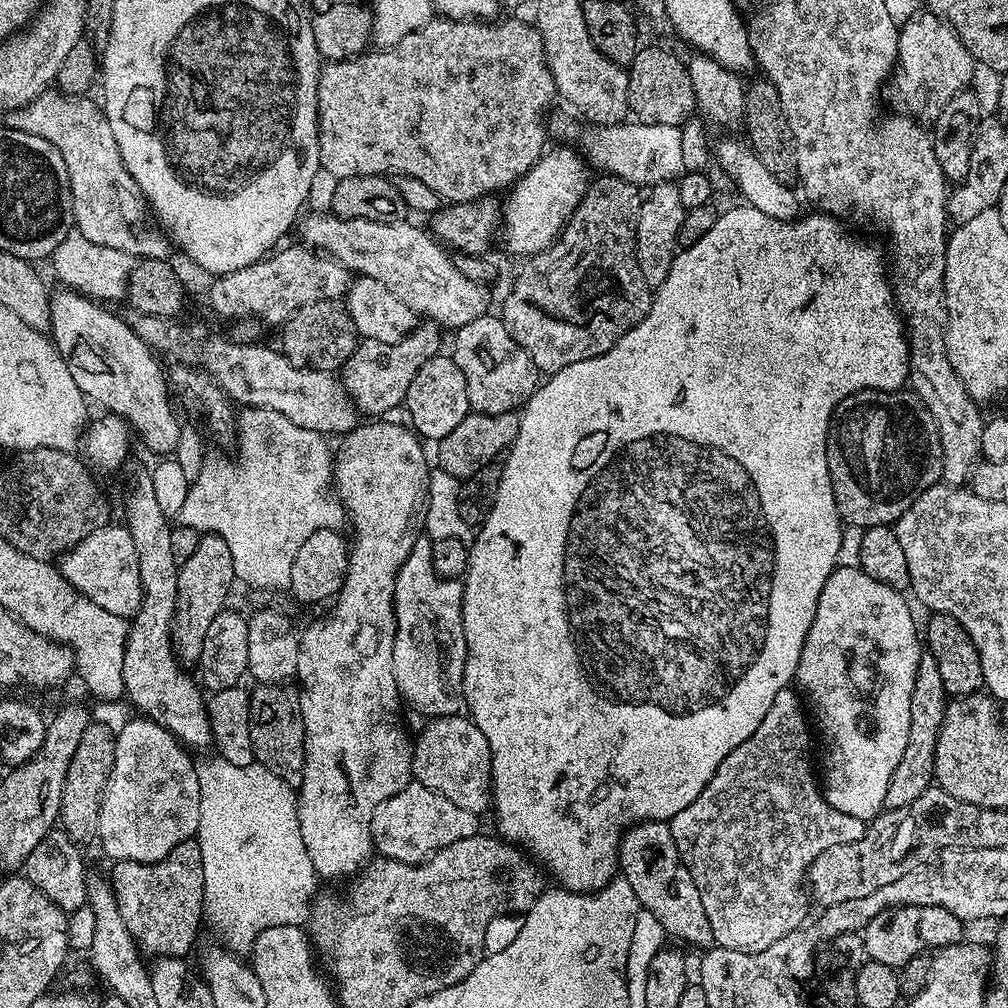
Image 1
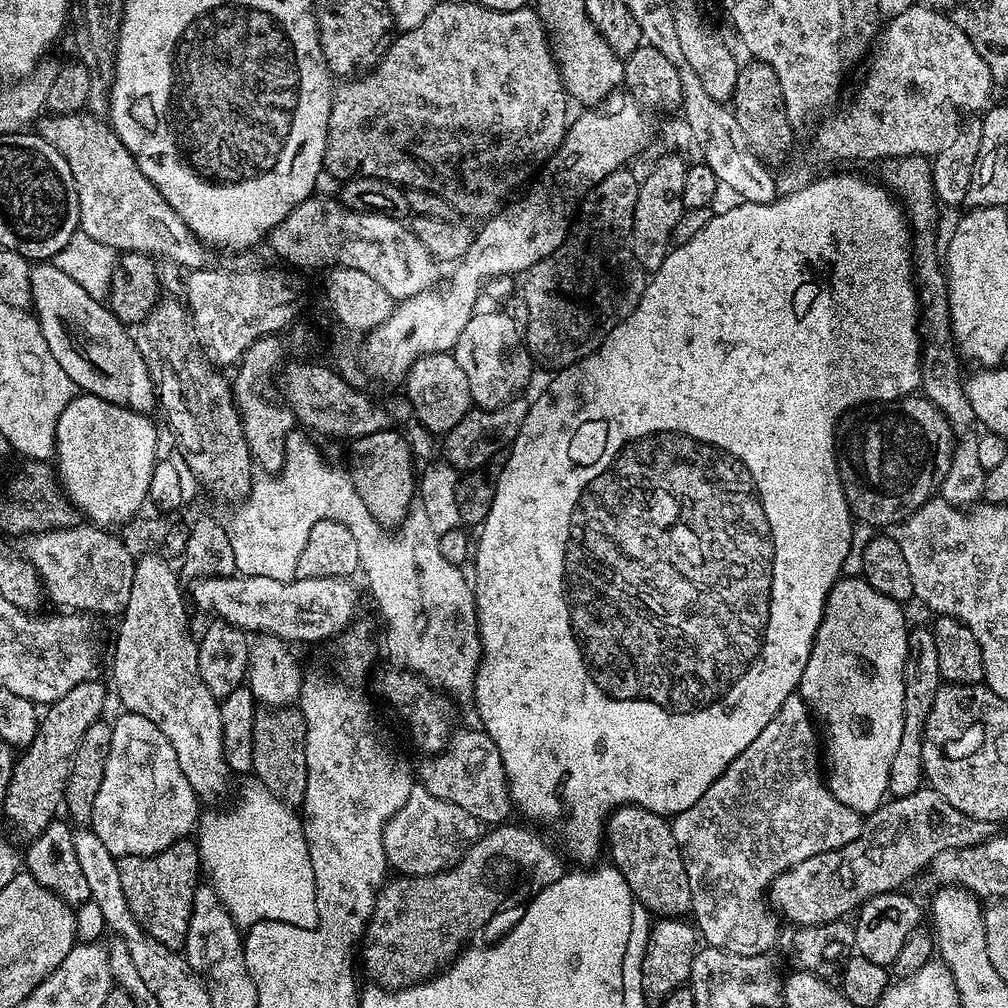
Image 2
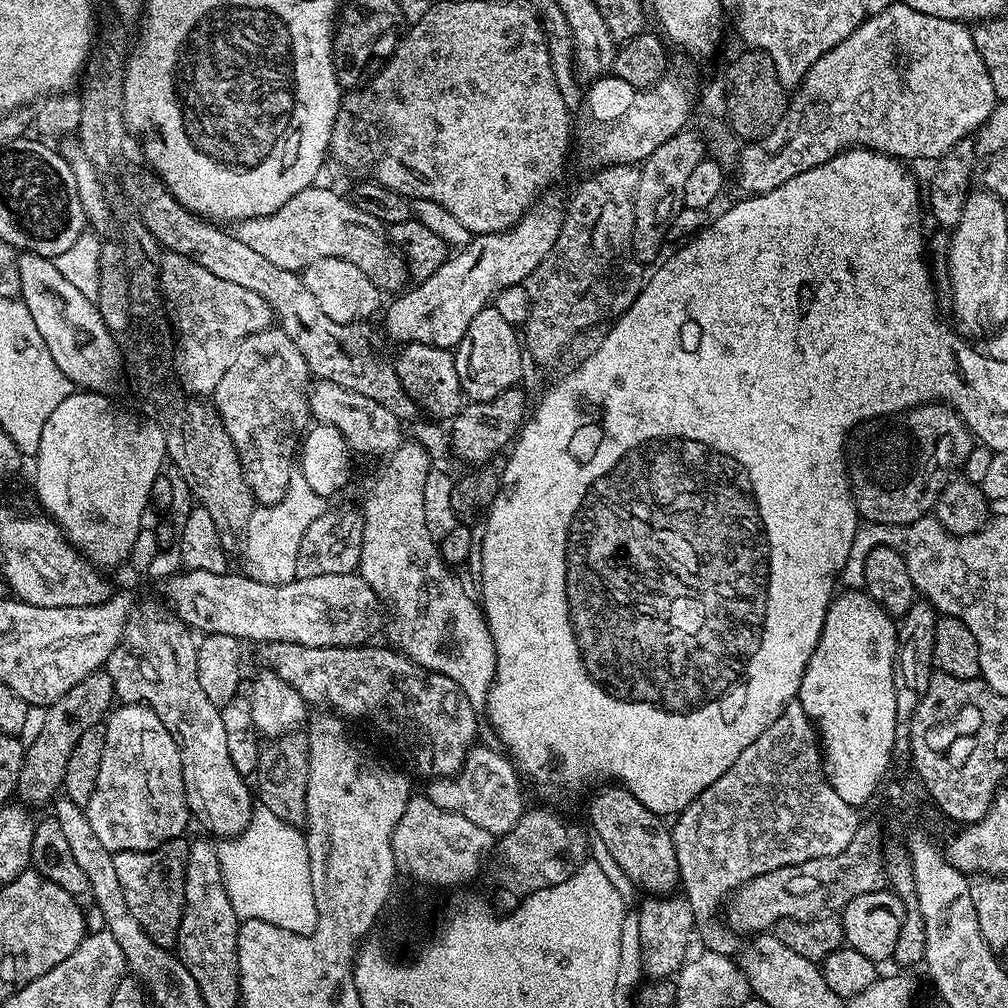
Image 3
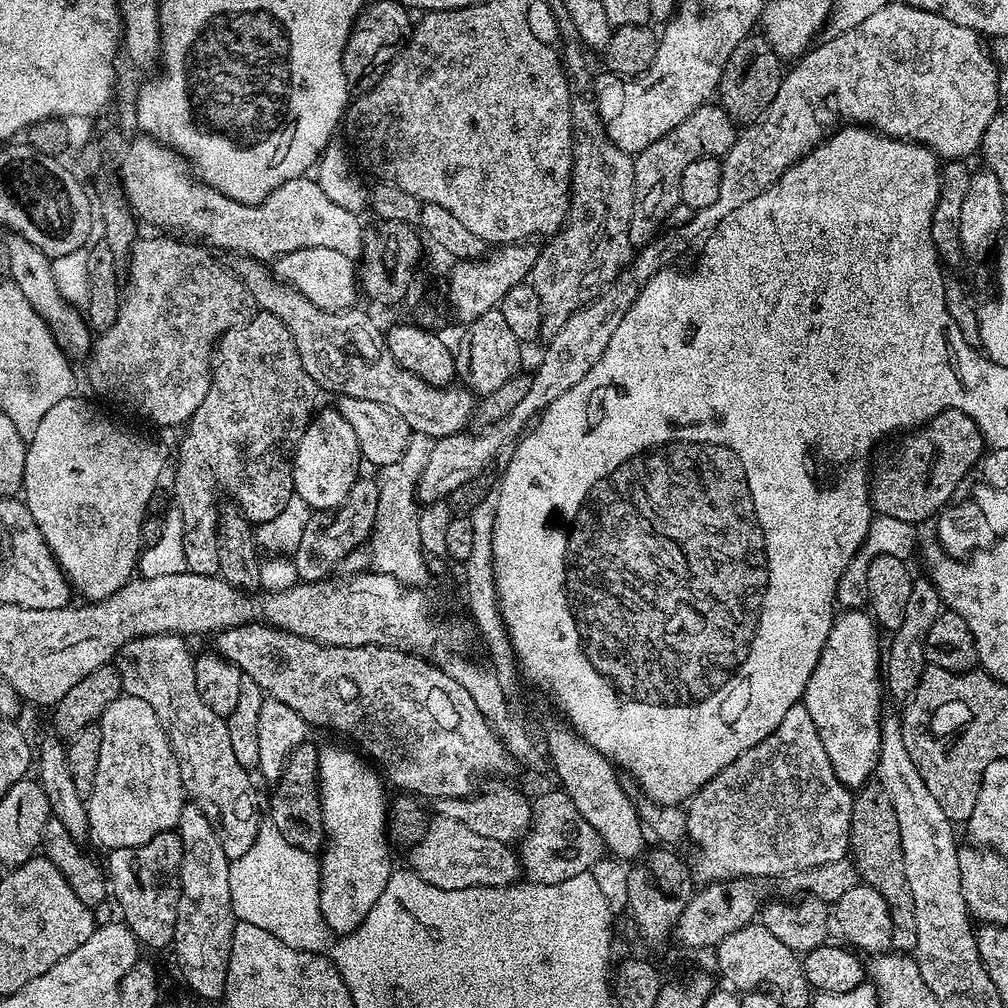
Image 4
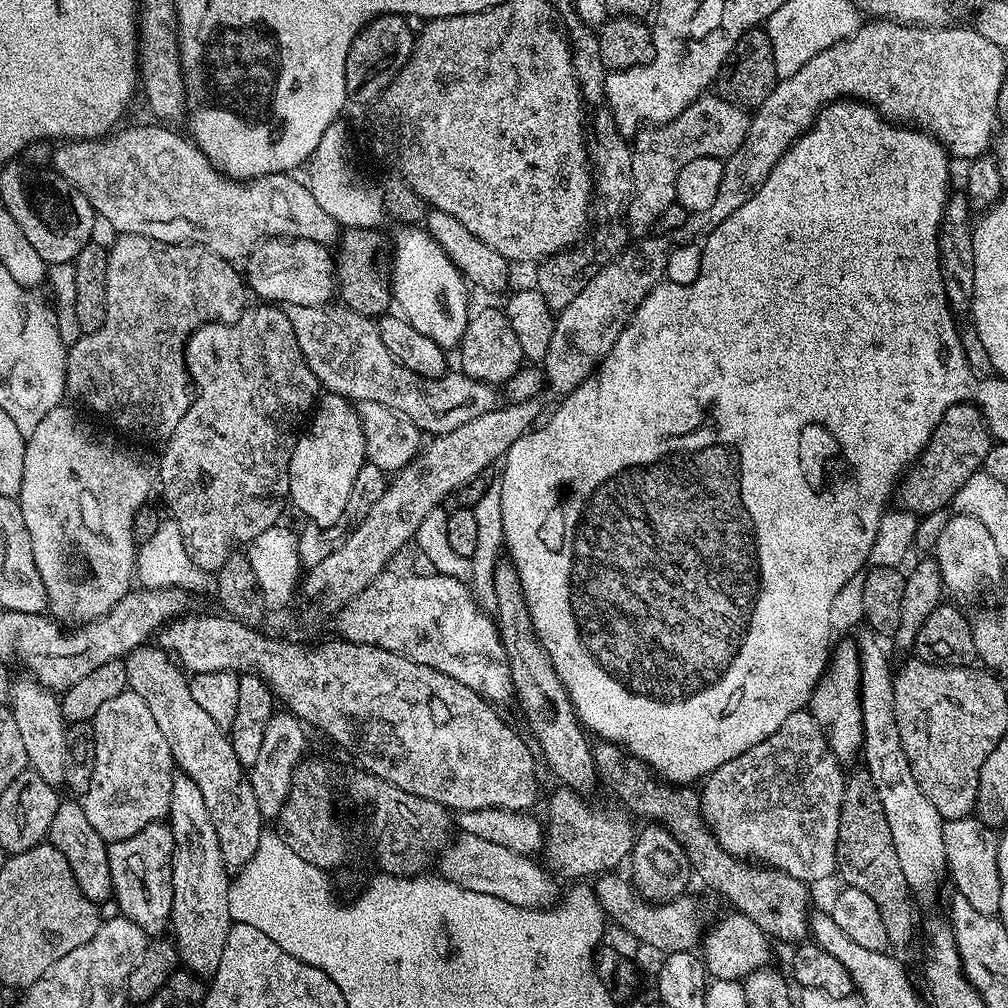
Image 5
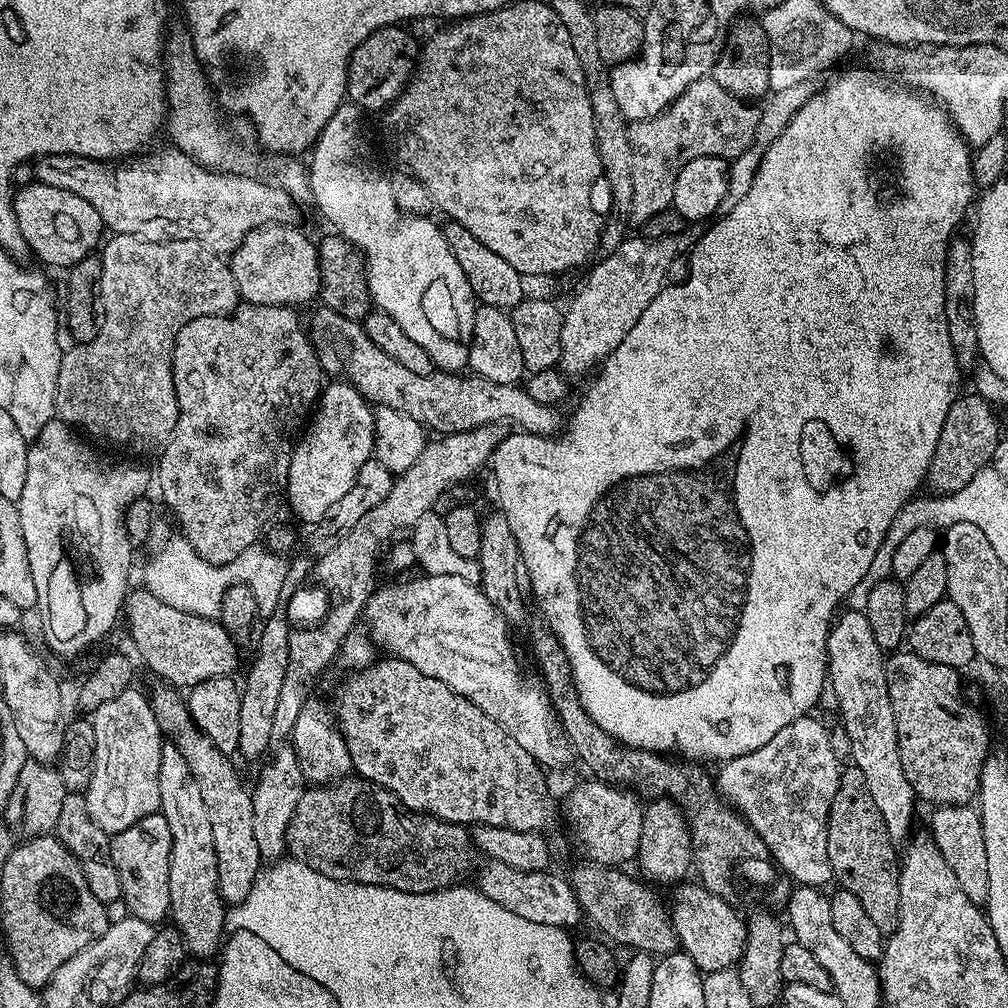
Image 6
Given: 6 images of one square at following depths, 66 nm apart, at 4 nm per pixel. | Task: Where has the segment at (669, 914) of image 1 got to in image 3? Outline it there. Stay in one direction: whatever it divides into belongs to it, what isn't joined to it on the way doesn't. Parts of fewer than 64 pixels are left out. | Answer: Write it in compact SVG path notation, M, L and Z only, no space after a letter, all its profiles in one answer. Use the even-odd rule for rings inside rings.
M609 785L588 806L588 816L593 828L591 831L594 834L596 832L613 862L636 887L644 890L647 895L671 895L680 883L671 827L663 817L638 802L627 788Z

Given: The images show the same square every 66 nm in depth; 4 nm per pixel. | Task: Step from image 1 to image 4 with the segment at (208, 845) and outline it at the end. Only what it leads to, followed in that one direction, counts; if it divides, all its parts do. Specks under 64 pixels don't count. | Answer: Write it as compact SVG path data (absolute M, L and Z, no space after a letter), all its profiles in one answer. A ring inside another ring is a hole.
M271 822L261 823L258 838L254 838L254 846L242 854L242 858L231 861L228 866L230 874L230 898L232 909L239 922L254 922L269 937L284 943L283 947L297 952L325 951L330 929L320 912L320 862L313 853L302 850L286 839Z

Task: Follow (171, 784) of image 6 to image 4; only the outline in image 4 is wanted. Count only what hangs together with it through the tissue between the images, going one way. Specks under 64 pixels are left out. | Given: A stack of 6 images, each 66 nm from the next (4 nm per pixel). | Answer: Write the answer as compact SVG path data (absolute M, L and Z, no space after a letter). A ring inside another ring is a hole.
M185 803L178 831L184 853L180 867L178 918L174 922L170 948L176 951L176 962L187 986L200 997L215 1002L224 995L228 951L238 922L230 898L230 861L222 850L222 842L218 842L218 834L214 834L214 826L210 826L197 804Z

